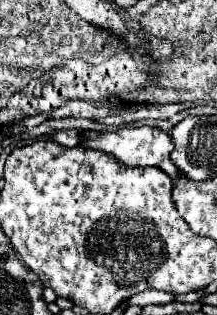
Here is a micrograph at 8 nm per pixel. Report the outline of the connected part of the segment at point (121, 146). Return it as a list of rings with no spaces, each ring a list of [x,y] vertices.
[[[121,127],[119,131],[105,131],[105,133],[85,131],[79,141],[79,147],[109,153],[127,167],[159,167],[165,173],[169,173],[171,177],[179,175],[179,169],[169,159],[169,153],[173,151],[173,141],[165,131],[161,131],[157,127]]]

